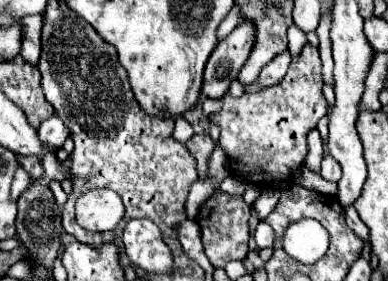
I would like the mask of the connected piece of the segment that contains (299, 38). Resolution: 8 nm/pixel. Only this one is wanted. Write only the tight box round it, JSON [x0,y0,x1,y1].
[289,25,307,55]

